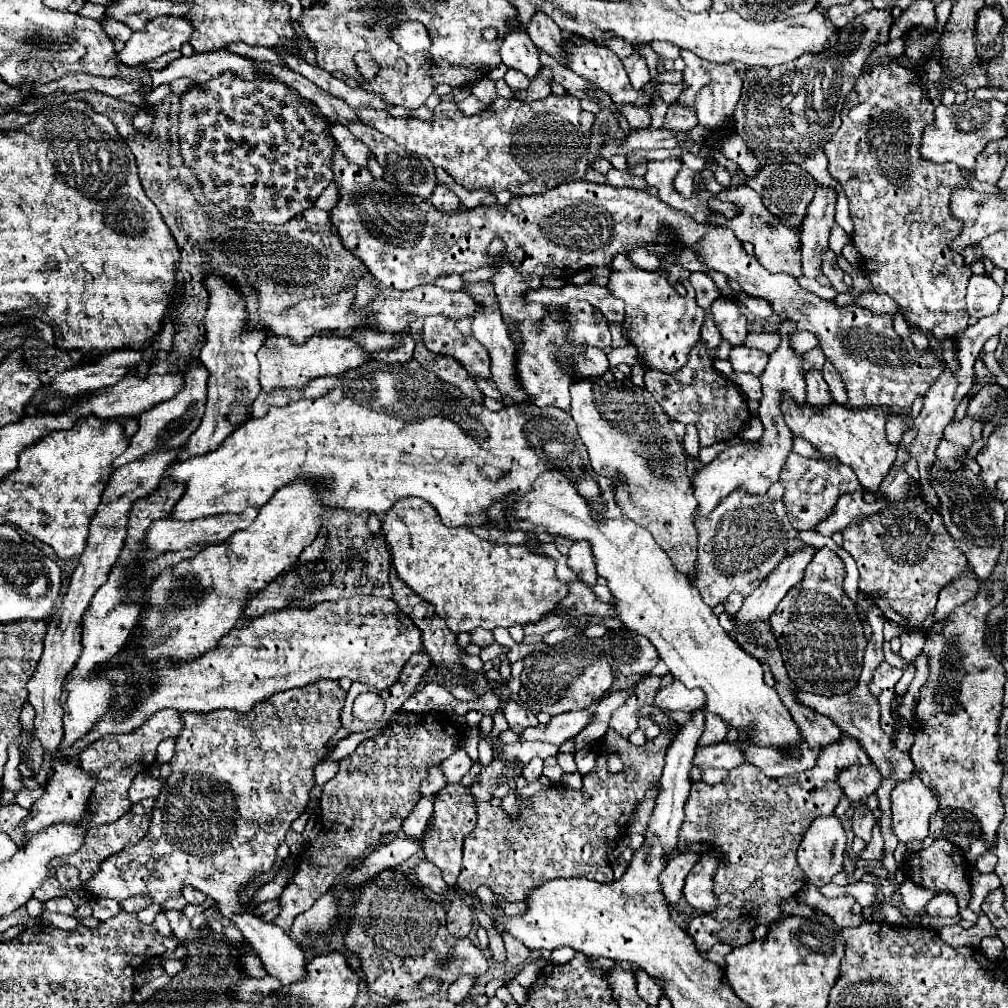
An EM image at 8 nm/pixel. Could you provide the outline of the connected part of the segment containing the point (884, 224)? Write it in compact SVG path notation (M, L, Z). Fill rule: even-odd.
M890 62L886 66L874 66L868 74L858 76L854 88L848 92L842 108L842 126L824 144L824 154L828 156L828 172L846 192L850 204L850 218L854 222L854 246L862 254L862 272L874 284L874 290L880 294L892 296L900 304L900 312L910 326L928 330L942 342L942 358L946 366L956 372L960 368L956 360L956 346L952 340L968 328L966 312L966 286L972 276L970 268L964 266L962 254L956 254L948 248L948 242L960 234L960 220L950 216L948 202L954 186L968 186L966 178L958 166L940 166L928 164L918 158L920 136L926 124L934 120L934 104L922 96L918 84L914 84L914 74Z

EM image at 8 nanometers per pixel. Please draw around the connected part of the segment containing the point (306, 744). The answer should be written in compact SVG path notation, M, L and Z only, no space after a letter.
M318 680L316 684L308 684L308 688L292 688L292 690L286 690L286 692L280 692L276 696L270 696L264 704L256 704L256 708L252 708L252 712L236 712L236 710L212 710L212 712L184 712L182 720L184 720L184 730L180 732L180 736L176 738L176 754L174 758L170 760L170 766L172 766L172 776L170 780L164 784L160 796L158 796L158 804L152 812L152 822L150 822L150 828L148 828L148 834L134 846L128 846L124 848L122 852L110 856L108 860L104 860L100 864L100 872L96 872L86 884L84 888L88 890L88 894L92 894L94 898L100 896L100 898L114 898L114 900L124 900L128 896L146 896L150 894L152 896L152 902L164 902L168 898L178 898L178 892L184 888L184 886L194 886L196 890L204 892L208 898L212 898L216 904L218 904L218 910L222 912L222 916L226 916L234 926L240 928L240 932L244 934L244 938L248 940L248 944L258 952L266 972L274 978L278 978L282 982L282 986L288 986L292 982L300 982L304 980L304 972L306 972L306 958L304 958L304 952L300 950L300 946L296 942L292 942L292 938L282 930L278 928L276 924L270 924L270 922L264 922L260 916L256 916L256 910L254 908L248 908L244 902L240 902L240 892L244 890L244 886L248 886L250 882L254 882L256 878L260 878L262 874L270 872L274 862L276 862L276 850L280 846L280 842L284 840L284 834L288 832L290 824L300 816L304 814L306 810L306 804L310 800L310 788L314 788L314 768L318 762L322 762L330 750L328 750L328 742L330 738L338 732L340 728L340 712L344 708L344 700L346 700L346 692L338 686L336 680Z

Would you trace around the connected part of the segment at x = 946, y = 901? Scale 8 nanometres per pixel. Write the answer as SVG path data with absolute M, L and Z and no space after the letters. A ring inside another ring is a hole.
M936 894L928 906L926 906L926 912L930 916L948 916L948 918L954 918L958 916L958 904L956 904L956 898L952 894Z

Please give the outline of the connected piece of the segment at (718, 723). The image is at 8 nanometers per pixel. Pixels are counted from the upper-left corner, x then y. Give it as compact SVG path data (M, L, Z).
M706 714L706 724L704 724L704 734L700 738L700 746L710 746L716 742L722 742L728 734L728 724L724 724L724 720L720 720L720 716L712 716Z

